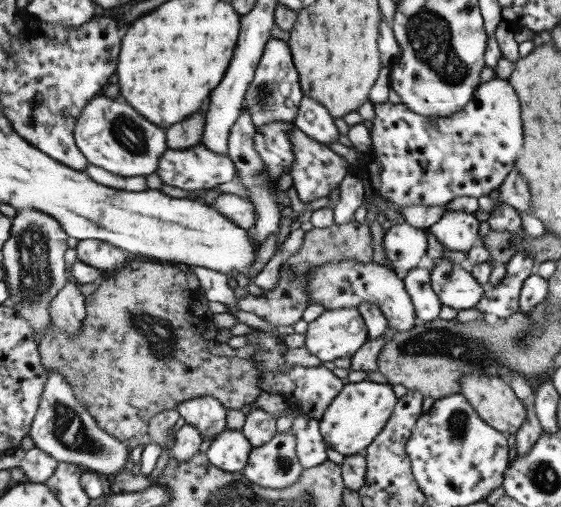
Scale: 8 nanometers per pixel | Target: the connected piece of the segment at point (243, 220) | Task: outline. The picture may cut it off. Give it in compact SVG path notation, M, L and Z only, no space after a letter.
M221 193L211 206L231 218L239 227L253 229L257 223L257 208L251 200L243 199L235 194Z

